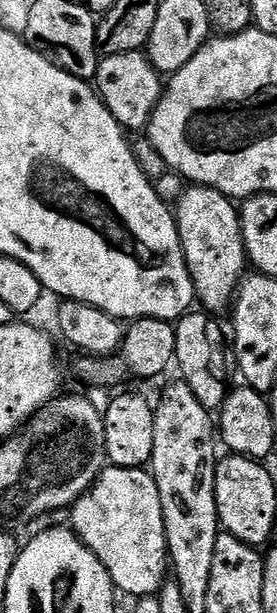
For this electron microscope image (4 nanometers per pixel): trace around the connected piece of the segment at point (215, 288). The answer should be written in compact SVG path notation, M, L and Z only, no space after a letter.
M190 186L176 201L176 219L197 303L210 314L225 308L227 311L248 268L242 221L235 201L211 188Z

